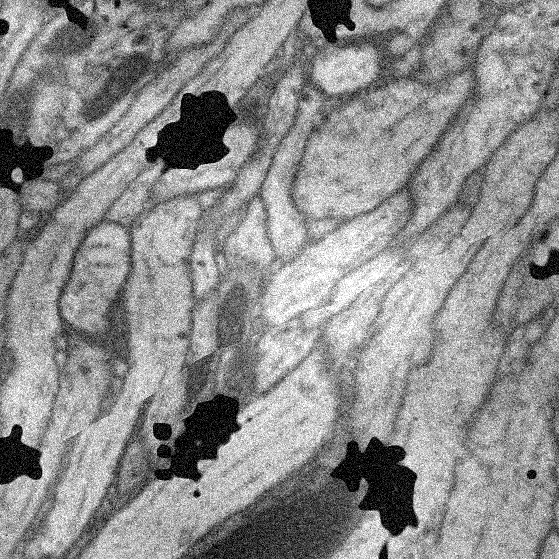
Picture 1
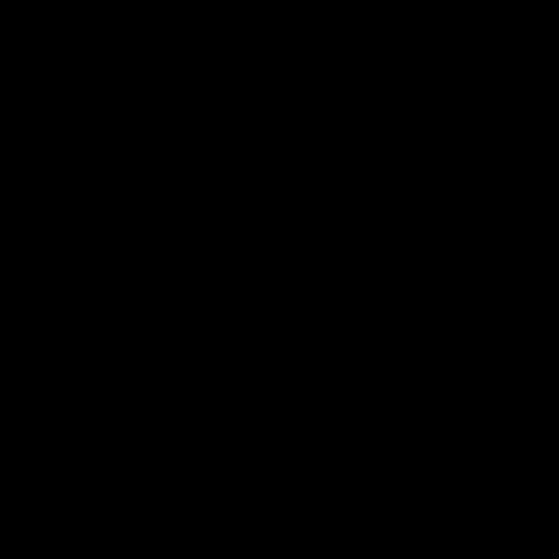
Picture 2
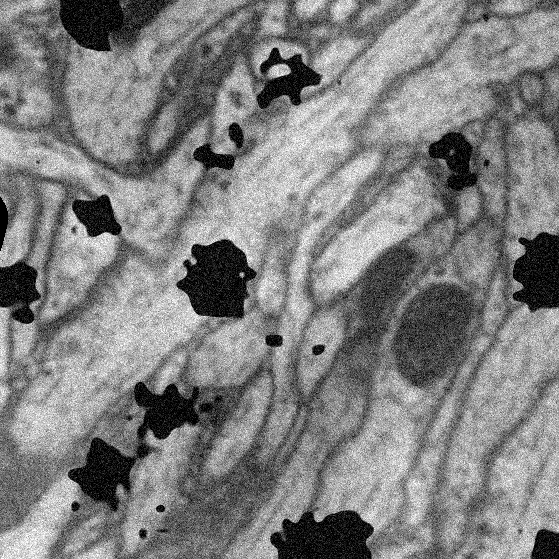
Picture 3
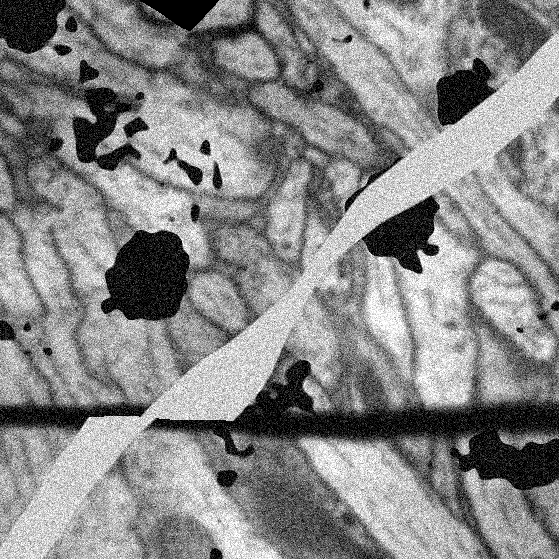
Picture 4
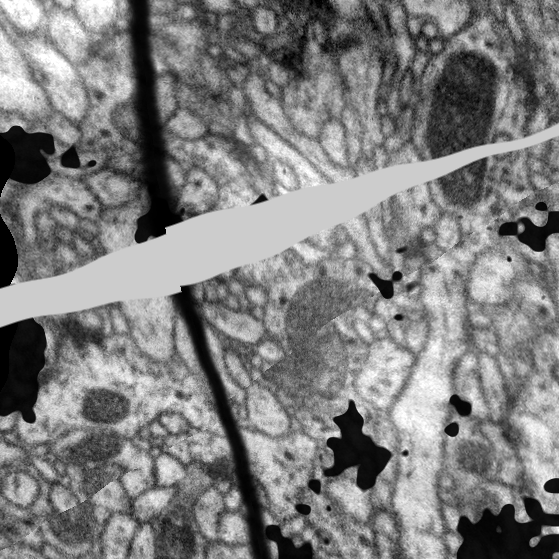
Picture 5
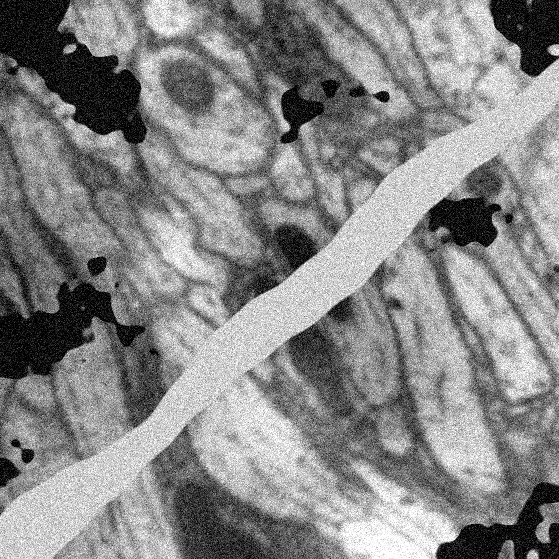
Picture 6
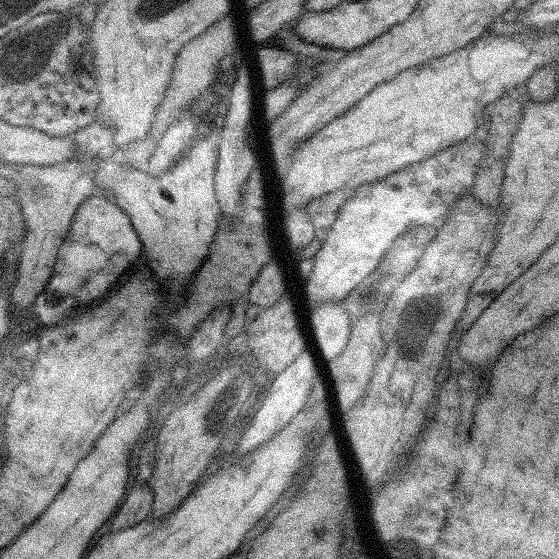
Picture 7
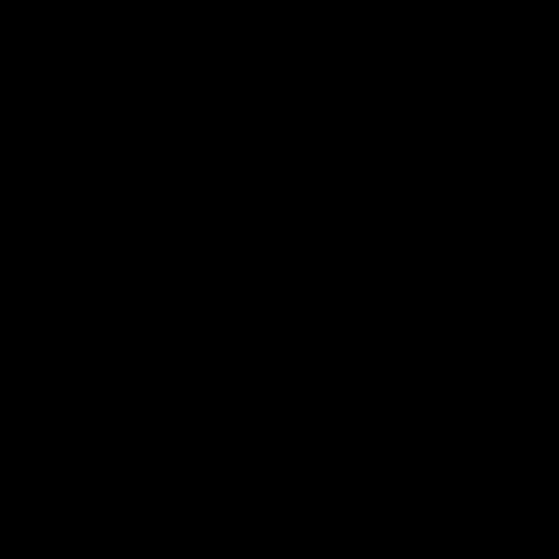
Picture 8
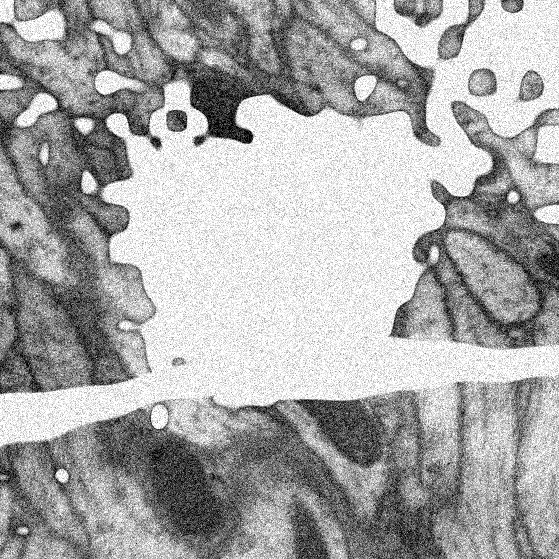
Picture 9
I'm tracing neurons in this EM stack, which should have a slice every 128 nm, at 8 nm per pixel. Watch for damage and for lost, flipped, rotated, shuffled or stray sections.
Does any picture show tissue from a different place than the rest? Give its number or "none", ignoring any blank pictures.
5

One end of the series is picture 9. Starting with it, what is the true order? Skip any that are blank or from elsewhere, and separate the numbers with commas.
9, 6, 1, 4, 7, 3

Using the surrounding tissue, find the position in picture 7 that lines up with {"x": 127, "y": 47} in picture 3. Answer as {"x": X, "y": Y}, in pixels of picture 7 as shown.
{"x": 142, "y": 44}

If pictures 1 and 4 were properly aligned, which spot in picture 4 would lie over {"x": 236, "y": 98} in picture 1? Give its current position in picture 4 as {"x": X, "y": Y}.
{"x": 352, "y": 96}

